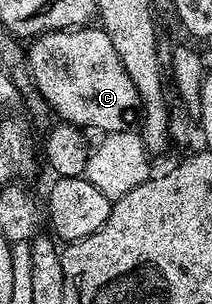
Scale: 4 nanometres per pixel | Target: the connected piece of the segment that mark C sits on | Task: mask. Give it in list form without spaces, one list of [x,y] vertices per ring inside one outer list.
[[[96,25],[46,31],[31,43],[27,48],[27,70],[32,70],[41,97],[64,118],[61,120],[65,124],[81,129],[97,127],[100,133],[122,131],[131,124],[132,110],[138,107],[134,81],[130,81],[107,31]]]

